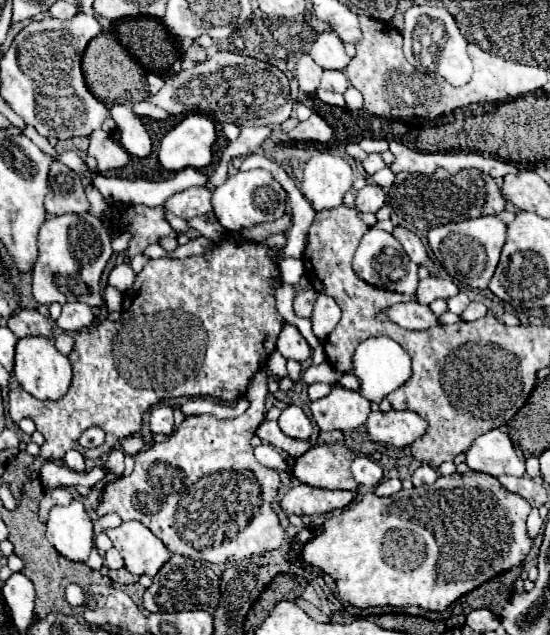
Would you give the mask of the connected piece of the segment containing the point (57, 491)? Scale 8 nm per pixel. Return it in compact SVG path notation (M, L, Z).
M60 486L60 488L52 488L52 490L46 490L42 502L40 502L40 520L46 522L48 520L48 512L52 506L66 506L70 504L74 498L70 494L68 488Z

